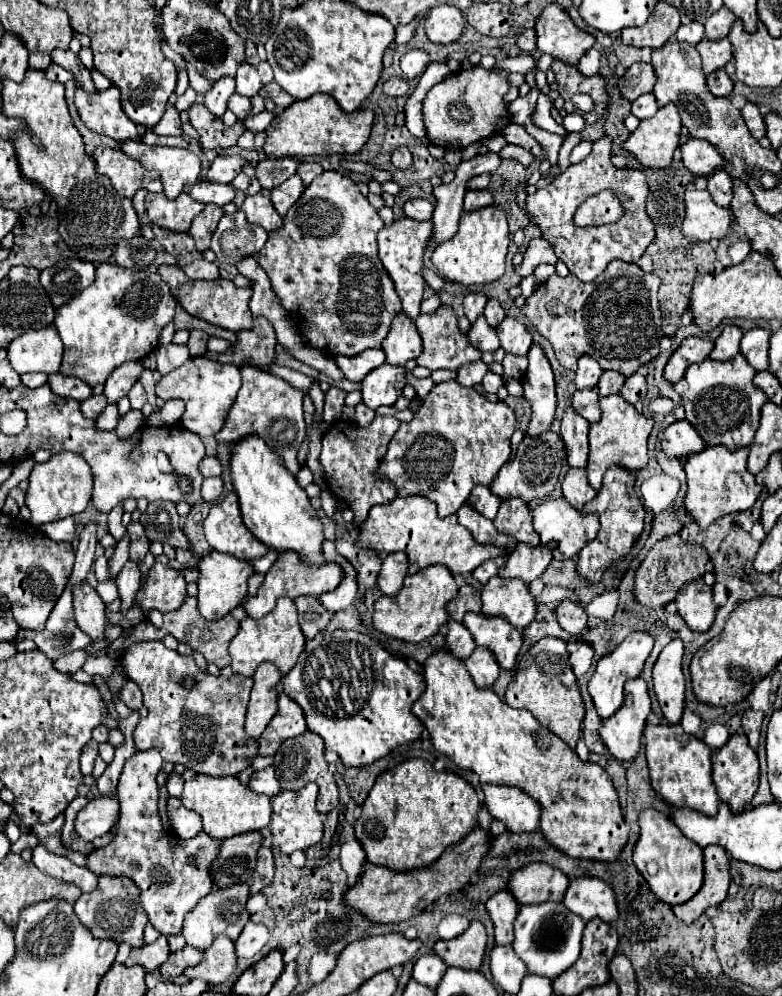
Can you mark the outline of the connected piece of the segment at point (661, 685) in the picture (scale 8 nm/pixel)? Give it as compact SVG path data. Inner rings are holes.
M672 639L660 653L652 669L654 693L662 707L662 713L668 723L676 725L682 721L684 713L684 675L682 675L682 655L684 643Z

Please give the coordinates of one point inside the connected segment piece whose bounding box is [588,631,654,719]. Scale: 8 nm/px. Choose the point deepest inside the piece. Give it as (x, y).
(626, 661)

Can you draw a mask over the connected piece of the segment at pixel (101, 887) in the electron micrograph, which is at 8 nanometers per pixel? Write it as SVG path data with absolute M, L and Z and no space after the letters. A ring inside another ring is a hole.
M100 875L98 887L90 893L82 893L80 899L74 903L74 913L82 925L86 925L94 937L98 939L112 939L116 943L124 941L132 947L144 945L144 927L148 923L148 915L140 903L140 889L128 877L110 877Z

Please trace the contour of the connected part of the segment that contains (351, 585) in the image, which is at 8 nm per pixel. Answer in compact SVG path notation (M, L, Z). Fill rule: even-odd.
M344 575L342 583L340 583L334 591L330 591L330 593L326 593L326 595L320 595L318 599L320 599L320 603L322 603L330 613L336 613L336 611L342 611L342 609L346 609L348 605L352 605L352 603L356 601L356 589L358 589L356 579Z

